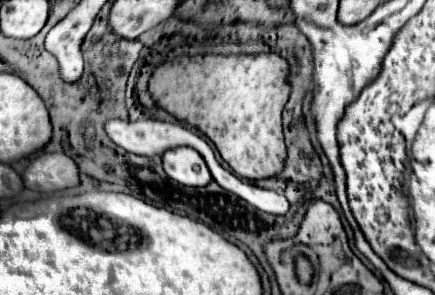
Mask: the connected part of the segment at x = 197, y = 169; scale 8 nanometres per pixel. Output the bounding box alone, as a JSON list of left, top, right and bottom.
[162,146,212,188]

